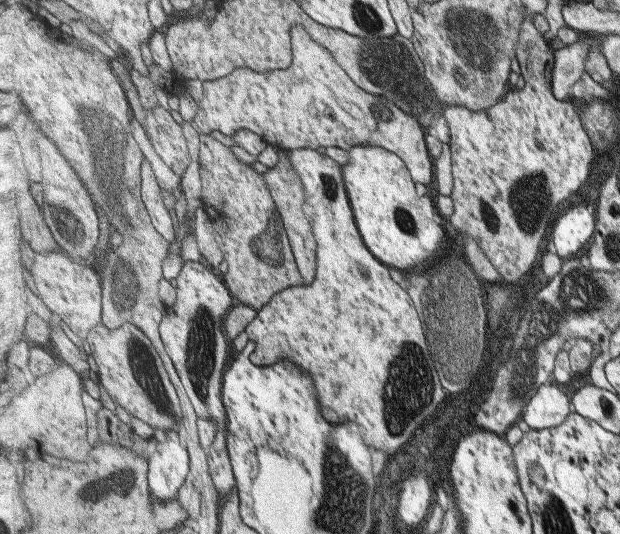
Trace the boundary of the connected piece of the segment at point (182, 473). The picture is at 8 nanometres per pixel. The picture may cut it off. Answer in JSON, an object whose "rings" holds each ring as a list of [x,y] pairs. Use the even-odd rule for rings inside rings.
{"rings":[[[177,429],[165,431],[165,441],[156,442],[156,451],[149,458],[148,483],[158,501],[178,499],[181,487],[191,472],[190,454],[183,447]]]}

